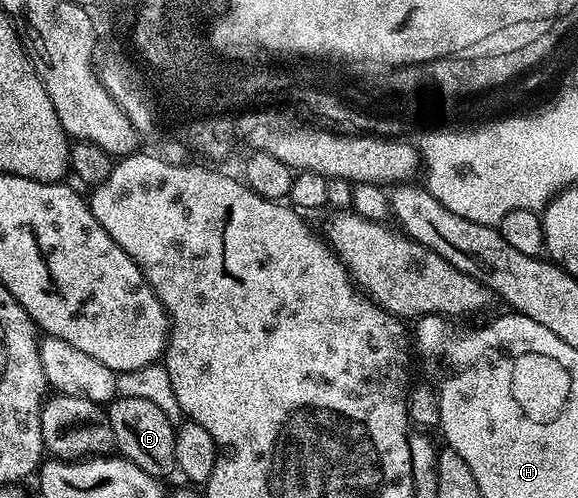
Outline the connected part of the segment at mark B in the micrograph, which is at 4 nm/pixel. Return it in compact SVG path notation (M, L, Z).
M119 396L109 403L108 413L114 444L121 457L136 464L136 468L148 472L148 476L159 480L166 480L170 473L173 475L177 471L175 423L168 416L164 416L164 412L160 412L160 408L152 404L152 400Z

